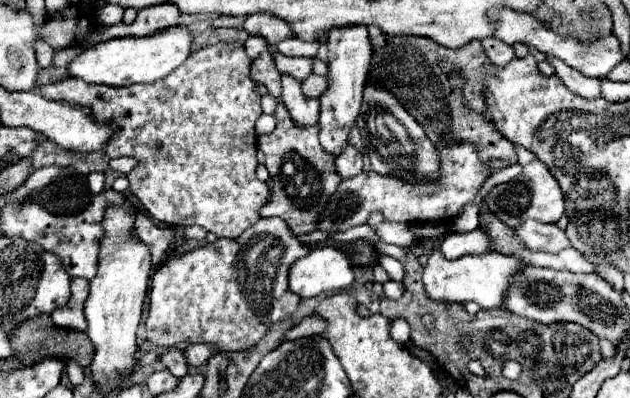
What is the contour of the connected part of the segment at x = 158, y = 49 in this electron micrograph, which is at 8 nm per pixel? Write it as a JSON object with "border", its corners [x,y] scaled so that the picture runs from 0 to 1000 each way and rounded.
{"border":[[[292,60],[257,70],[241,90],[200,90],[159,106],[152,116],[133,121],[111,161],[108,181],[143,211],[171,211],[171,216],[206,216],[206,211],[241,211],[270,181],[276,181],[302,141],[305,80]]]}

